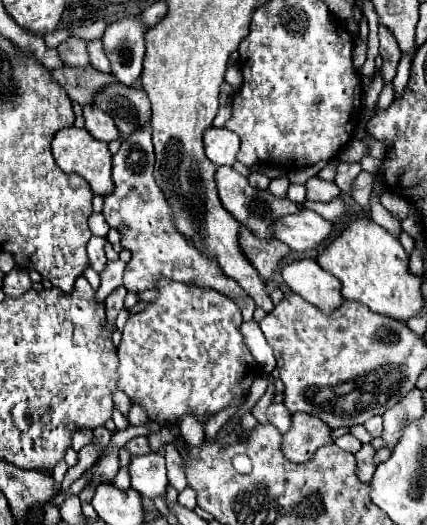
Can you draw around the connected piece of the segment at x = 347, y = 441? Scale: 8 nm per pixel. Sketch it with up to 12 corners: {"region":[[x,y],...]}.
{"region":[[344,434],[336,440],[336,446],[356,454],[360,440],[352,434]]}

